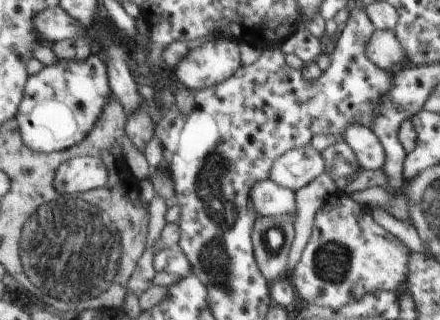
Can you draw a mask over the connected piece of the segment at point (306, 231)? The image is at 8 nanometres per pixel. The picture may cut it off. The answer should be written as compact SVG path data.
M326 173L315 177L310 183L293 192L295 197L294 235L287 253L287 275L298 263L302 250L310 237L316 210L327 196L334 193L336 193L336 187L332 178Z

